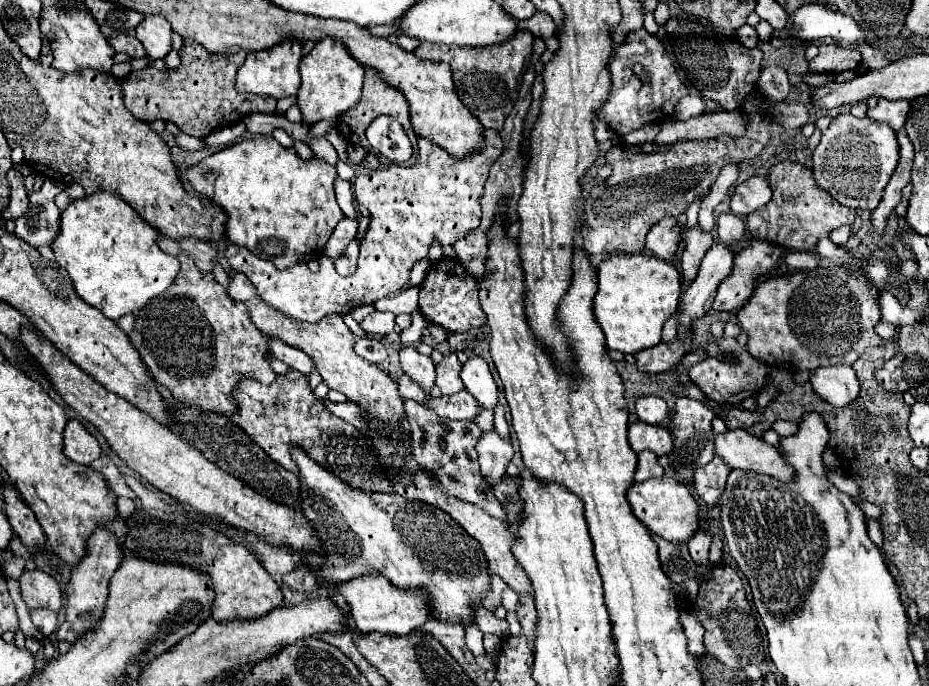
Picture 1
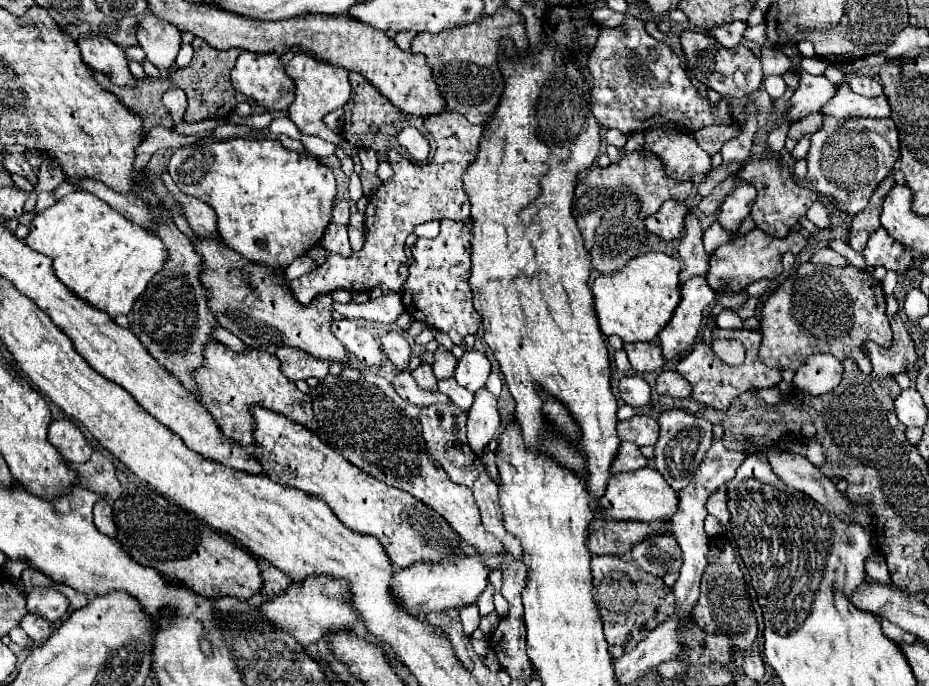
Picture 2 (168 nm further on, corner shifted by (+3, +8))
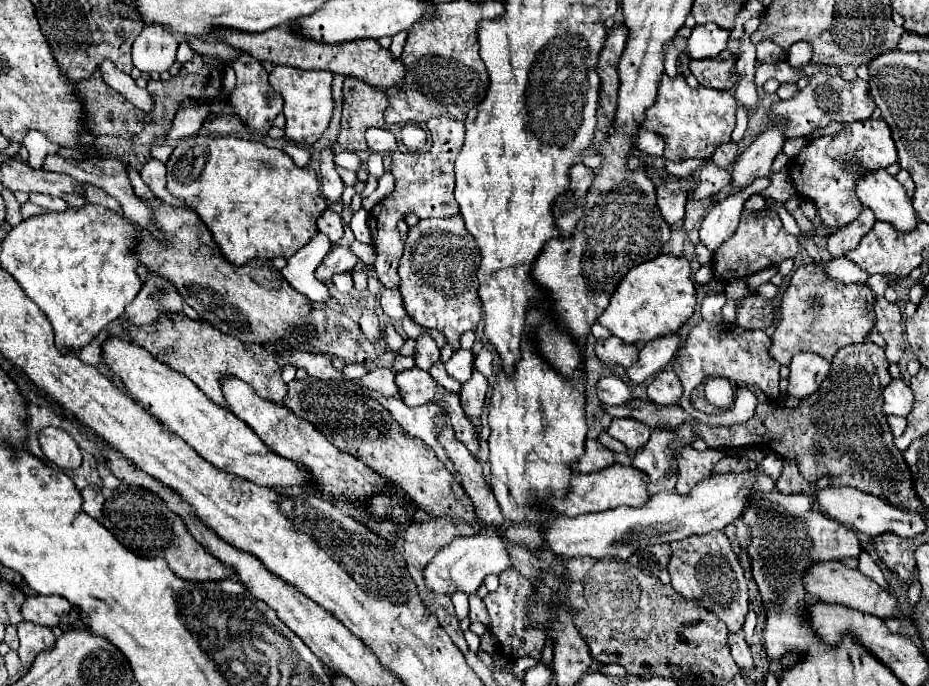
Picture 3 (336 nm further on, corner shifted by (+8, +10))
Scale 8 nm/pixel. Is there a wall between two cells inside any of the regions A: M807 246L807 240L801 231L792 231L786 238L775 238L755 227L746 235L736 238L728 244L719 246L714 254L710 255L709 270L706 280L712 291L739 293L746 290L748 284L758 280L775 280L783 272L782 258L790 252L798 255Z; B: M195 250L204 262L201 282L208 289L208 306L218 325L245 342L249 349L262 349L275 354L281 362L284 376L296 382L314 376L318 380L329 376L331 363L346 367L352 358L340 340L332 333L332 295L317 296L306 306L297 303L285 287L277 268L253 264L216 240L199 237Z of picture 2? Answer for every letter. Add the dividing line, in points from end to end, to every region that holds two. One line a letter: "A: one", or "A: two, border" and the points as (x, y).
A: one
B: two, border (275, 353), (285, 344), (303, 349), (318, 359), (331, 362)

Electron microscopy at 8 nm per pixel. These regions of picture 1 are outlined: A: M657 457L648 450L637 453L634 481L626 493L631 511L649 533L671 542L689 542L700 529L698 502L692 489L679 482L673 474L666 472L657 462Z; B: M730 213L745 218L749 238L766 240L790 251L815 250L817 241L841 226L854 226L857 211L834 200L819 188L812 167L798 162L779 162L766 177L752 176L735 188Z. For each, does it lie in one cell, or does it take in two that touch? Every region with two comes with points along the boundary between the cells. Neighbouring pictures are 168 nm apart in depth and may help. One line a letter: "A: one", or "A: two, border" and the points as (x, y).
A: two, border (667, 473), (642, 481), (634, 481)
B: two, border (766, 176), (771, 189), (770, 199), (762, 207), (759, 207), (745, 218)

